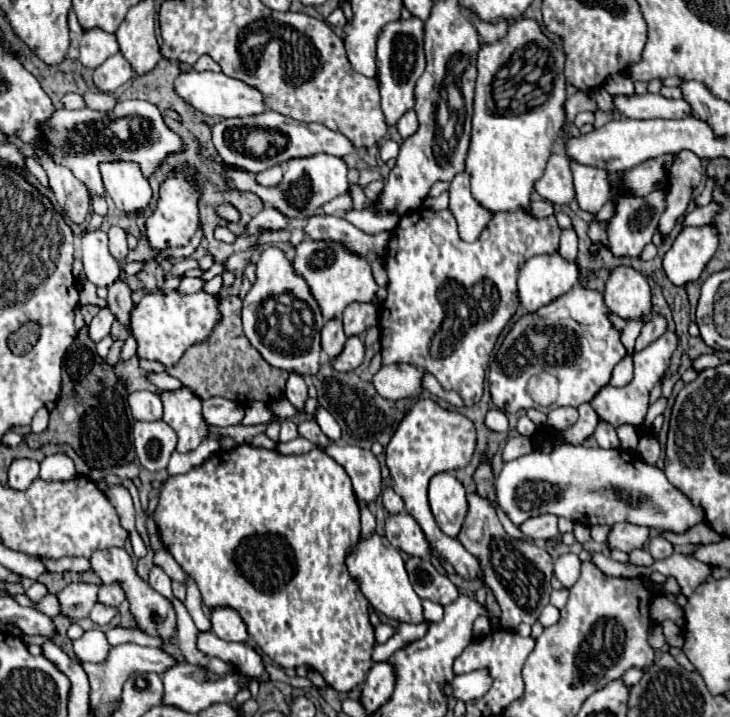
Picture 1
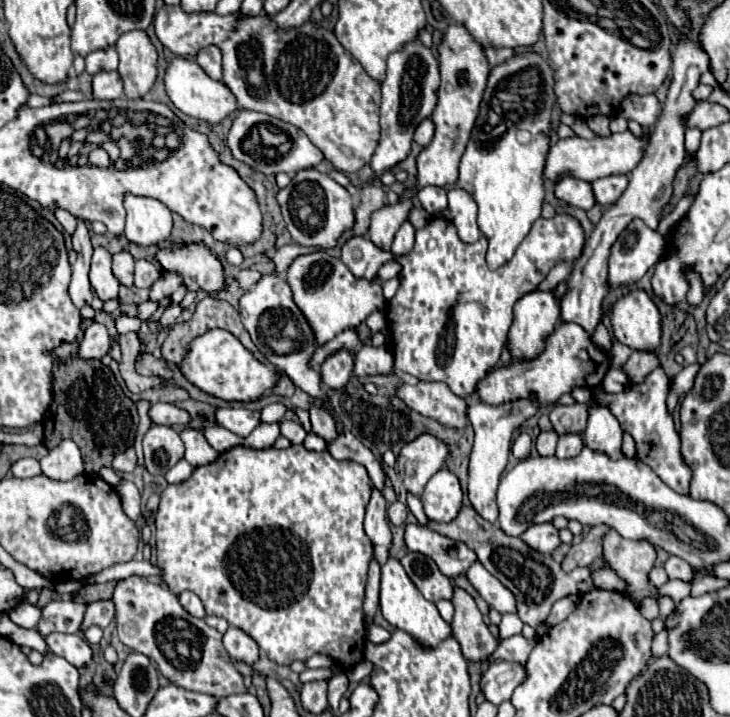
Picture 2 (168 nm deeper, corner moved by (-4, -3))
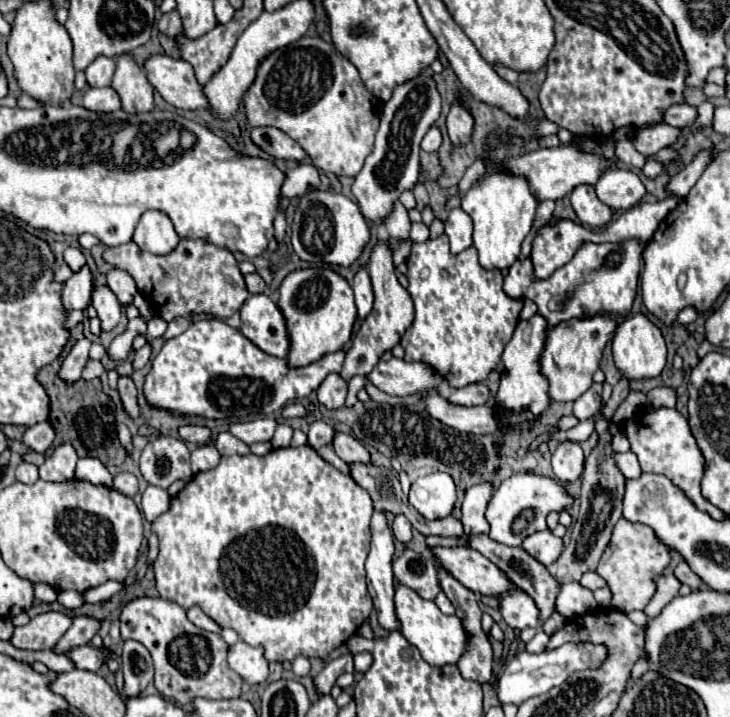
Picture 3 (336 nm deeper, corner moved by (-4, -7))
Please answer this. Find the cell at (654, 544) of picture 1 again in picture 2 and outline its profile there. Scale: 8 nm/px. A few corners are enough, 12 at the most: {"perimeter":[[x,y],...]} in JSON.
{"perimeter":[[679,556],[665,562],[669,578],[693,580],[695,570]]}

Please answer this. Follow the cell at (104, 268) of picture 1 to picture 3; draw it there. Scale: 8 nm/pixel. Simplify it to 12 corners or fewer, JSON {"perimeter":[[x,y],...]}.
{"perimeter":[[107,286],[95,288],[91,304],[101,330],[119,324],[121,306]]}

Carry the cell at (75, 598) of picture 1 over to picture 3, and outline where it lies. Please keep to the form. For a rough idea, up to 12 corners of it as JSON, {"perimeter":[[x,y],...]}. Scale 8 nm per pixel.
{"perimeter":[[45,612],[15,628],[19,650],[49,650],[71,626],[61,612]]}

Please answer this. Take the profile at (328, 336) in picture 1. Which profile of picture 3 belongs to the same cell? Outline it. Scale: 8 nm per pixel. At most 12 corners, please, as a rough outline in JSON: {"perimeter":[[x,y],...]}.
{"perimeter":[[331,374],[317,388],[319,404],[337,410],[345,404],[347,382]]}

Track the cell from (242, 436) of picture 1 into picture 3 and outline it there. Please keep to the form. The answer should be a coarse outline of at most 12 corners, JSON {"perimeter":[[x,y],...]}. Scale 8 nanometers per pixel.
{"perimeter":[[119,378],[117,388],[125,414],[139,416],[137,390],[131,378]]}

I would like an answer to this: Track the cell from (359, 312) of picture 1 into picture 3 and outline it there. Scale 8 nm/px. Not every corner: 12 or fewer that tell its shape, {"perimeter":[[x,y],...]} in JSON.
{"perimeter":[[217,318],[163,344],[151,408],[209,420],[307,398],[345,352],[305,368]]}

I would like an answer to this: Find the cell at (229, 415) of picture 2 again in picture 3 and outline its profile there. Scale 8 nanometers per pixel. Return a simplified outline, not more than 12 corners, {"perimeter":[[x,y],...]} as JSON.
{"perimeter":[[275,418],[231,424],[231,434],[251,446],[271,442]]}

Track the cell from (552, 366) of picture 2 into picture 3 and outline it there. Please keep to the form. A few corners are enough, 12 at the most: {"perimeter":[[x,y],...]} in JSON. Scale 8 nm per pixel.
{"perimeter":[[485,384],[453,390],[451,404],[479,406],[489,400]]}

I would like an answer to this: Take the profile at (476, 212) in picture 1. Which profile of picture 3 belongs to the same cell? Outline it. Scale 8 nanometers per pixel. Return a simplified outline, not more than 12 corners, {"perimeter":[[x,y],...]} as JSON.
{"perimeter":[[461,208],[445,220],[453,256],[473,244],[473,222]]}

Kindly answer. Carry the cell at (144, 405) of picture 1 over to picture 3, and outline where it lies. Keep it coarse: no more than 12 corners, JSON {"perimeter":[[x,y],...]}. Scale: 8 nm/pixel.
{"perimeter":[[183,426],[179,434],[185,442],[213,442],[211,430],[205,426]]}

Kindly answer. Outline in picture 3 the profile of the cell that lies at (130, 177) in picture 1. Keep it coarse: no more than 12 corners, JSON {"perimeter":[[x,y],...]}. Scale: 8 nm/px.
{"perimeter":[[141,216],[133,240],[157,256],[181,242],[169,216]]}

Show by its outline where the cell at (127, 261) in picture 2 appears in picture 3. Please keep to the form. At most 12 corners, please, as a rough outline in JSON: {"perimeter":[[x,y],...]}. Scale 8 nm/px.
{"perimeter":[[123,270],[107,272],[107,286],[121,306],[129,306],[137,286]]}

